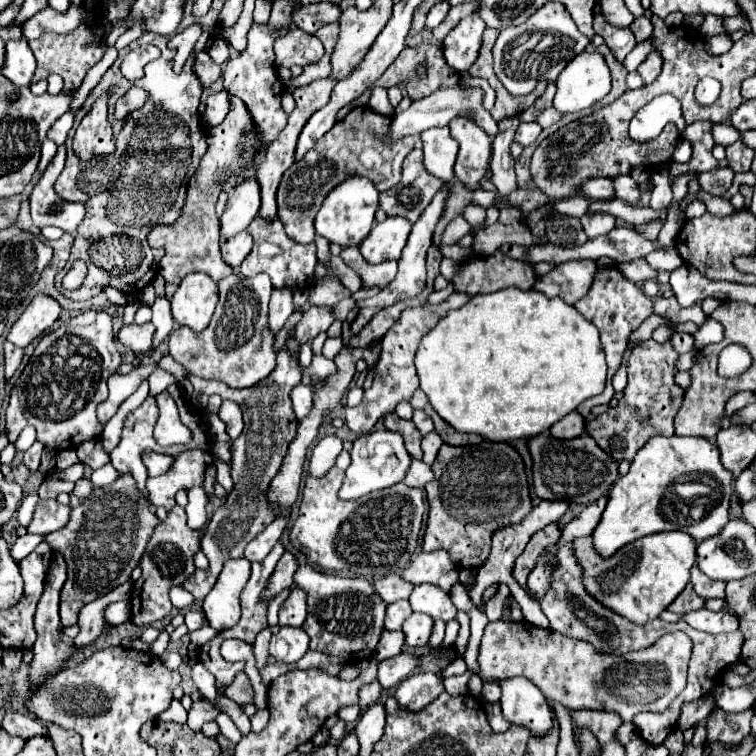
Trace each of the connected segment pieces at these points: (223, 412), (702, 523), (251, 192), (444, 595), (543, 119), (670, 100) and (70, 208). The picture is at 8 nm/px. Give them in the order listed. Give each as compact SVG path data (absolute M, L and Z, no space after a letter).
M224 400L220 410L218 410L218 416L222 418L222 422L226 424L226 432L228 436L234 440L240 436L242 428L244 428L244 422L242 422L242 410L238 404L230 402L230 400Z
M654 436L636 454L630 472L614 482L602 520L592 532L592 546L602 558L610 558L628 542L666 530L686 532L696 542L716 536L730 520L730 480L732 474L722 466L718 448L706 438Z
M246 180L236 186L226 202L224 214L220 216L220 238L228 240L238 232L246 230L260 208L260 186L258 182Z
M418 584L414 586L410 598L410 606L414 612L428 614L430 618L442 618L444 622L456 618L456 606L450 600L448 592L434 588L434 584Z
M546 108L538 118L536 118L536 122L542 126L542 128L548 128L548 126L552 126L554 122L558 122L562 116L554 110L554 108Z
M670 94L656 96L652 102L648 102L630 122L630 136L636 142L648 142L654 140L666 124L661 124L664 120L674 119L670 124L675 124L680 134L686 127L686 122L682 120L682 110L678 100Z
M60 146L30 194L30 214L34 226L38 228L56 226L62 228L64 232L74 234L78 224L86 216L86 206L82 202L62 200L54 190L54 182L64 168L64 160L66 160L66 148Z

